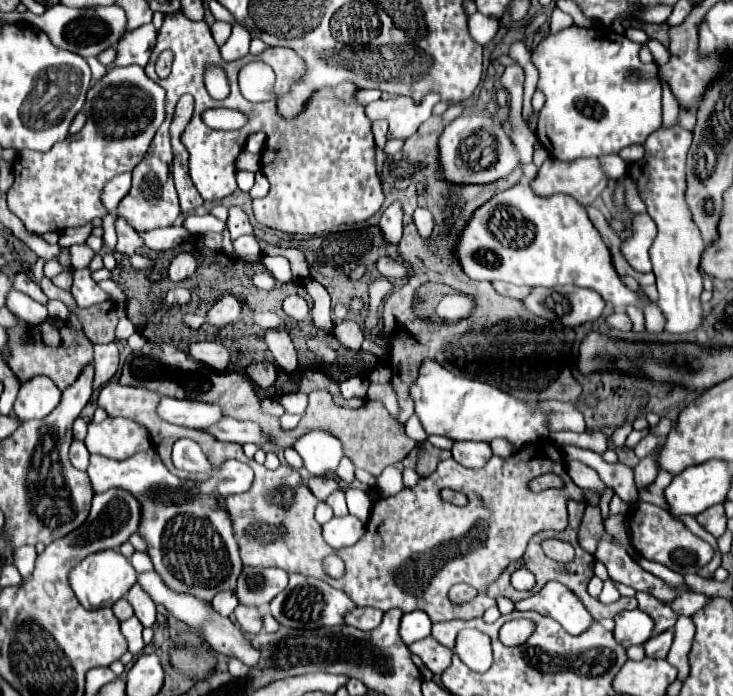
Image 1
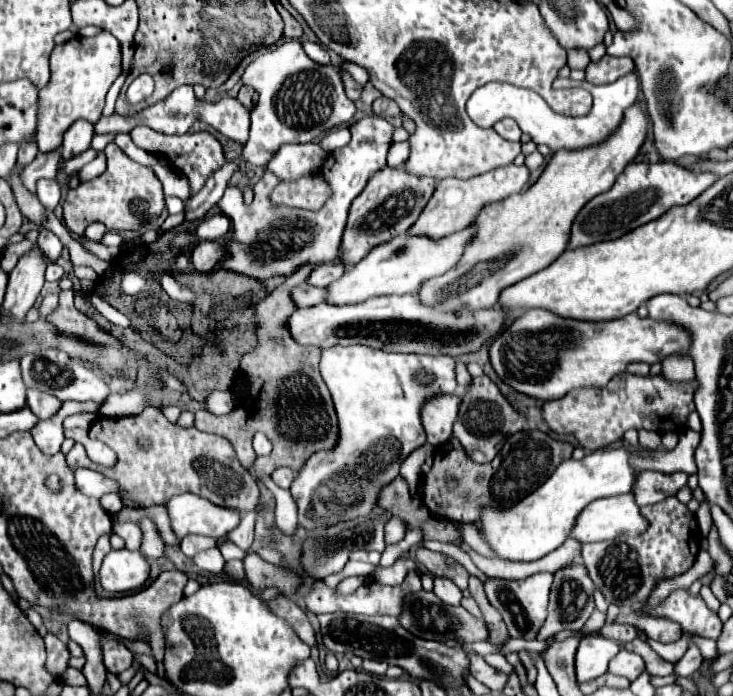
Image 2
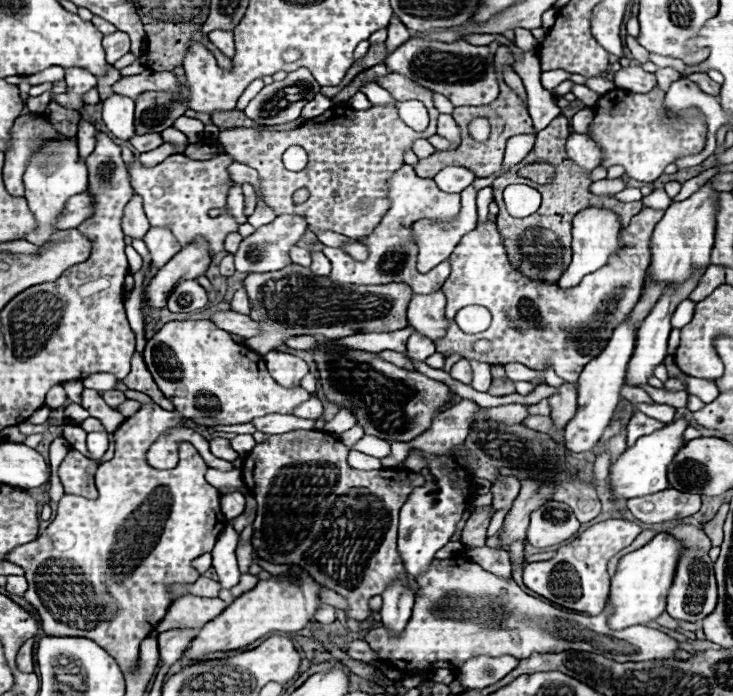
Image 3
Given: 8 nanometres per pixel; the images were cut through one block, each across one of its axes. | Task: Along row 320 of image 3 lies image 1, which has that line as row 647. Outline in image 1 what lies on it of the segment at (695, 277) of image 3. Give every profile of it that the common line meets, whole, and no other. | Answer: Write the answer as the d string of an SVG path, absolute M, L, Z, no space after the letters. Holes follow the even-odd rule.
M666 630L658 636L652 636L644 642L644 652L648 658L666 658L668 656L668 650L672 646L672 638L674 638L674 632L672 630Z

